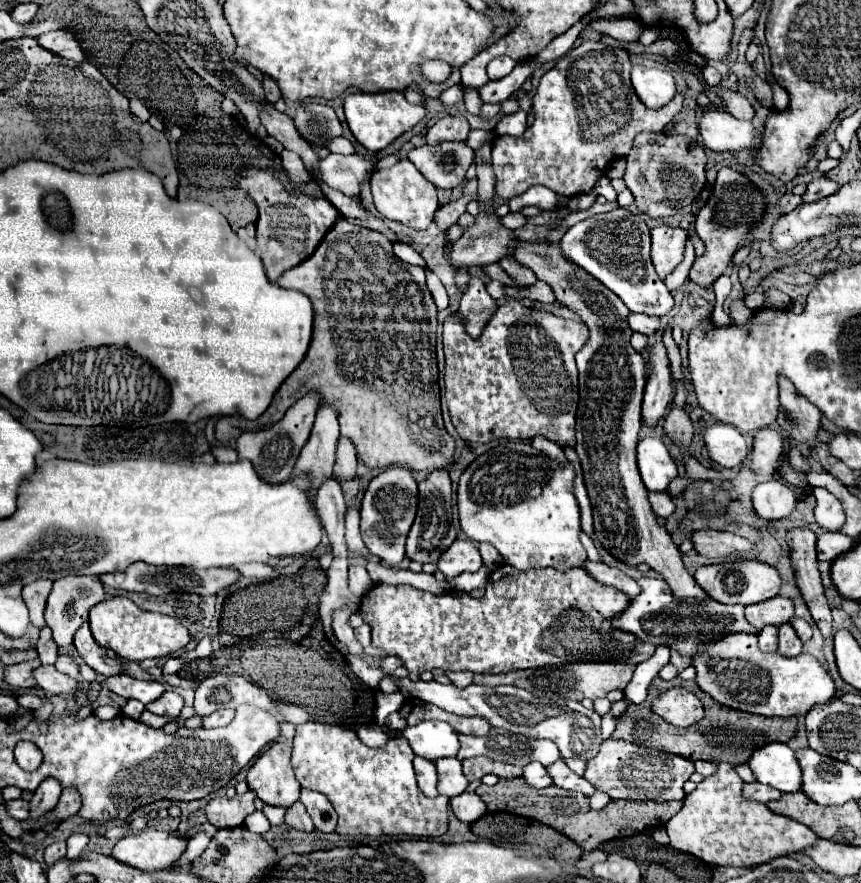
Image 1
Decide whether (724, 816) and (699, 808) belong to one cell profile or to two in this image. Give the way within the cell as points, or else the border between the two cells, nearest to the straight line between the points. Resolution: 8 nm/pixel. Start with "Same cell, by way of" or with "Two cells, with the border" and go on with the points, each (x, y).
Same cell, by way of (714, 809), (701, 807)

